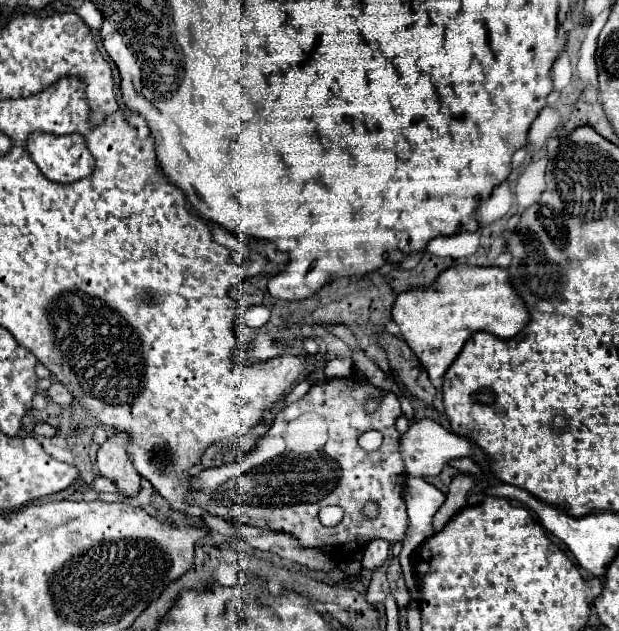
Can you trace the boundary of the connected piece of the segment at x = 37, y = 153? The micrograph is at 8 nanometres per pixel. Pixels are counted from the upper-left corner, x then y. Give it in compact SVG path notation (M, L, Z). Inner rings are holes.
M35 131L27 137L27 153L37 163L41 173L47 179L57 181L57 183L73 183L73 181L79 181L79 179L91 175L93 163L95 163L93 155L89 153L87 145L85 145L85 137L77 135L77 133L51 135L51 133Z

